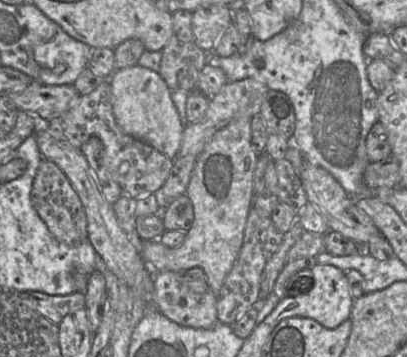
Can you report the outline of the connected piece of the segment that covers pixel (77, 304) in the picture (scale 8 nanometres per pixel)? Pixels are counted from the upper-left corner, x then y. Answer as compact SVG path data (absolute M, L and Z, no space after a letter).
M38 291L16 293L27 307L56 325L60 324L67 314L86 306L85 293L81 291L66 296L48 295Z

